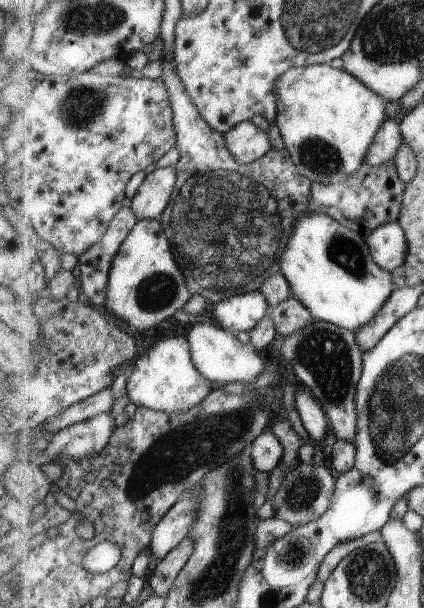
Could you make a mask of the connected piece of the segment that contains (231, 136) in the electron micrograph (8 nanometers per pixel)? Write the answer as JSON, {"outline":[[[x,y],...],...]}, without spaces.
{"outline":[[[243,121],[225,134],[229,150],[243,164],[251,164],[272,151],[271,134],[253,121]]]}

